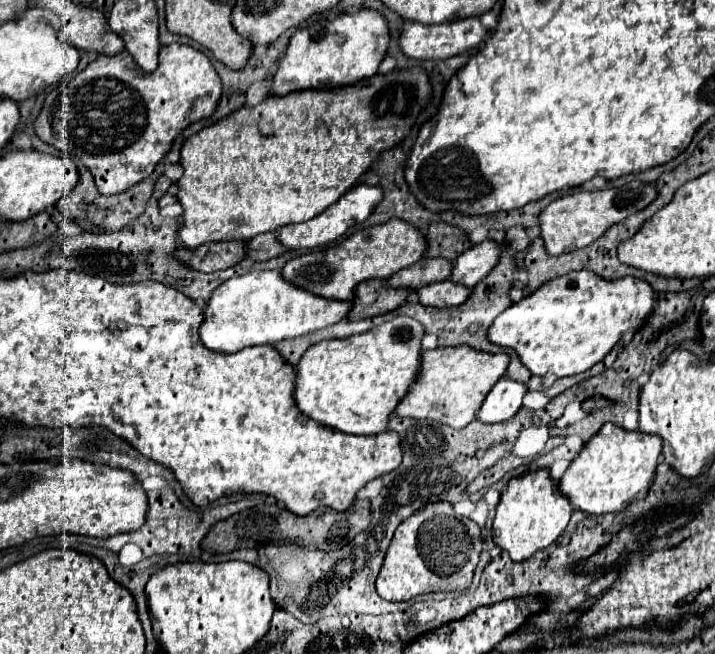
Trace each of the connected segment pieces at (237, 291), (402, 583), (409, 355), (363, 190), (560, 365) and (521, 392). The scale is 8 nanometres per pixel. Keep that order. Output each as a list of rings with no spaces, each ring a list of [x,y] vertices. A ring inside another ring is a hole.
[[[279,270],[247,272],[229,278],[213,292],[205,308],[205,322],[201,324],[199,336],[209,350],[231,354],[247,346],[277,344],[287,338],[297,338],[339,324],[349,316],[351,308],[353,302],[319,298],[317,294],[309,294],[309,290],[285,282]]]
[[[449,502],[427,504],[395,530],[375,582],[377,594],[389,602],[403,602],[417,594],[467,590],[479,562],[481,544],[479,526],[469,518],[457,516]]]
[[[397,316],[391,322],[385,322],[365,334],[355,334],[343,340],[323,340],[317,346],[309,348],[303,354],[297,366],[297,386],[295,402],[309,418],[317,420],[323,426],[341,430],[345,434],[371,436],[383,434],[389,430],[389,418],[395,414],[395,408],[407,396],[409,388],[421,372],[421,340],[425,336],[423,324],[409,316]]]
[[[357,184],[353,190],[349,190],[349,194],[341,196],[339,202],[335,202],[333,206],[329,206],[325,212],[321,212],[319,216],[301,222],[301,224],[289,224],[277,230],[279,240],[289,248],[289,250],[301,250],[301,248],[317,248],[323,244],[329,244],[337,238],[341,238],[353,224],[357,222],[365,222],[365,218],[369,218],[375,208],[379,206],[379,202],[383,200],[383,190],[377,186],[367,186],[367,184]]]
[[[589,270],[569,272],[499,314],[487,338],[499,346],[517,350],[531,374],[543,376],[551,372],[563,378],[599,364],[629,330],[637,332],[647,326],[653,308],[655,290],[643,280],[635,280],[633,276],[603,280]]]
[[[501,378],[487,394],[485,402],[477,412],[477,418],[487,424],[505,422],[521,410],[525,394],[527,394],[527,386],[523,382]]]

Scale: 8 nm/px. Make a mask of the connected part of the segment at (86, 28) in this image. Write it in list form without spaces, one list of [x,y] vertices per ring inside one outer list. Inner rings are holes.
[[[75,8],[77,14],[71,14],[63,20],[61,40],[69,42],[77,50],[95,52],[105,56],[115,56],[123,52],[123,40],[111,32],[107,18],[99,10],[91,8]]]

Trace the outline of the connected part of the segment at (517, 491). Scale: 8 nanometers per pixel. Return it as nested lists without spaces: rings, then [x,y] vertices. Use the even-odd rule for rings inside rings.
[[[549,470],[527,472],[525,476],[511,478],[501,494],[501,502],[493,520],[493,542],[503,548],[511,560],[527,560],[535,552],[551,546],[563,534],[571,514],[573,508],[561,494],[559,484],[551,478]]]

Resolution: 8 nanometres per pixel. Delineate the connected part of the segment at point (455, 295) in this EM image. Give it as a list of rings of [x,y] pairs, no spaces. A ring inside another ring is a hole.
[[[451,280],[429,284],[429,286],[421,286],[417,290],[419,302],[423,306],[435,306],[435,308],[461,306],[465,300],[469,300],[471,294],[473,294],[473,288],[457,284],[457,282],[451,282]]]

